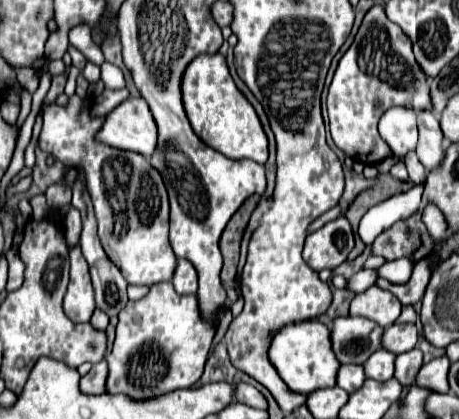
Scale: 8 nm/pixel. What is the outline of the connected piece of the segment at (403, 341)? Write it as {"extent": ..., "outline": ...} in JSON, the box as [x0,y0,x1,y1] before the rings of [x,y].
{"extent":[382,324,418,354],"outline":[[[392,324],[382,334],[382,348],[392,354],[402,354],[416,346],[416,338],[418,332],[414,324]]]}

